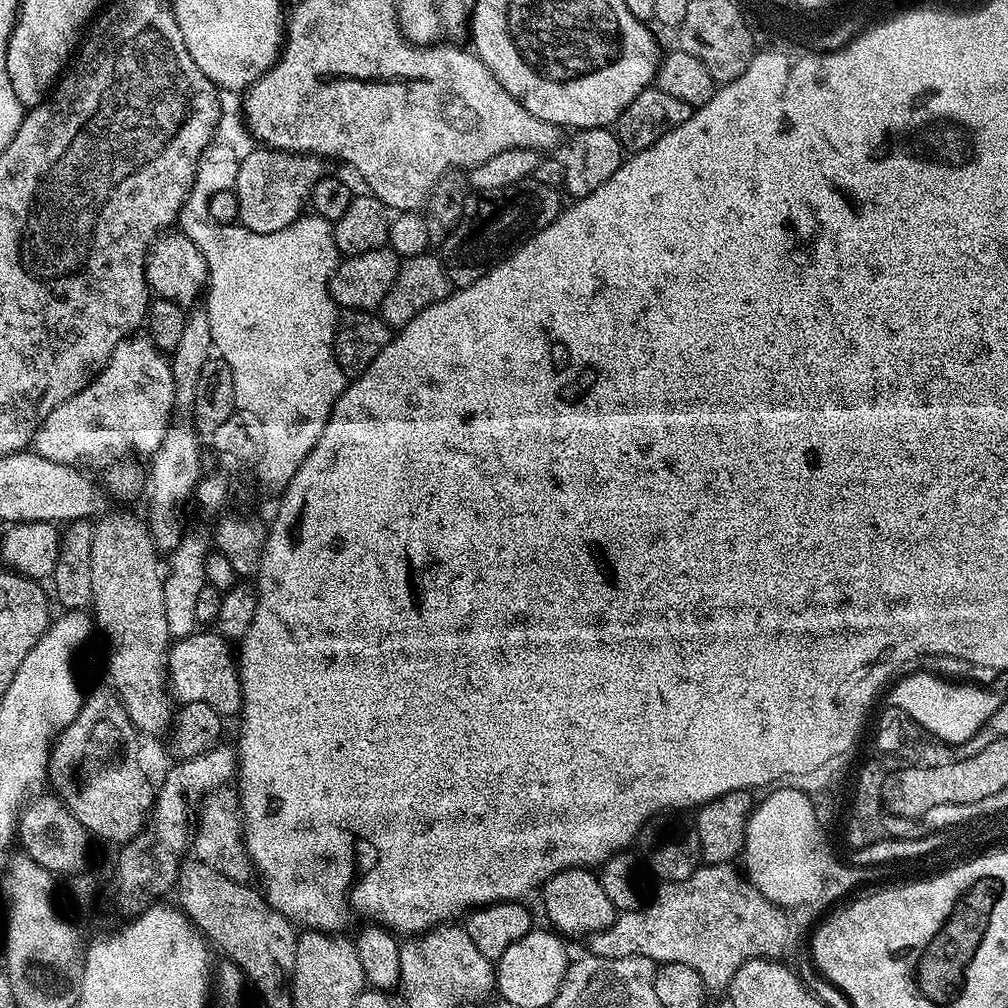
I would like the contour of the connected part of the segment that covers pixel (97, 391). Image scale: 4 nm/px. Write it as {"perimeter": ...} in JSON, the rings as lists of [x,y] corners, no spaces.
{"perimeter":[[[133,334],[123,340],[108,359],[107,364],[93,375],[84,388],[78,390],[62,406],[46,417],[32,437],[31,447],[50,462],[79,465],[79,460],[105,469],[108,465],[123,461],[133,452],[136,456],[151,458],[164,444],[168,429],[173,423],[174,386],[171,359],[152,344],[144,334]]]}

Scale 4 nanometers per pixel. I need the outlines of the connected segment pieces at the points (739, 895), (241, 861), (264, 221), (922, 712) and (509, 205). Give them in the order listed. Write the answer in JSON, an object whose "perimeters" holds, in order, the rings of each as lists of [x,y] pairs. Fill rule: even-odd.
{"perimeters":[[[[704,864],[697,868],[693,876],[686,878],[682,882],[674,882],[673,884],[661,883],[659,885],[660,889],[656,892],[656,897],[654,897],[653,900],[651,897],[651,899],[647,901],[646,906],[631,912],[620,912],[610,927],[587,937],[587,951],[598,958],[630,958],[631,956],[645,956],[660,964],[681,964],[682,966],[690,966],[690,970],[698,970],[698,974],[704,979],[705,989],[727,989],[728,985],[732,983],[734,974],[738,974],[738,970],[747,960],[776,958],[781,955],[779,952],[788,944],[788,920],[790,924],[789,913],[785,912],[783,908],[778,908],[775,904],[771,904],[770,901],[752,885],[751,880],[745,878],[739,871],[736,873],[734,869],[735,867],[726,864]]],[[[221,786],[203,797],[199,805],[200,817],[195,817],[194,831],[190,836],[190,848],[195,859],[201,860],[210,870],[218,870],[226,878],[238,884],[248,884],[254,869],[248,851],[244,849],[244,825],[240,814],[240,797],[231,787]],[[204,804],[204,805],[203,805]]],[[[258,146],[246,156],[238,170],[236,187],[239,223],[254,233],[283,232],[295,223],[311,201],[314,186],[325,173],[325,164],[309,153],[277,152]]],[[[913,672],[904,679],[892,684],[886,698],[892,704],[891,707],[897,712],[904,713],[905,716],[919,721],[919,726],[930,730],[938,738],[942,738],[945,744],[955,746],[967,742],[968,739],[979,730],[980,727],[1006,702],[1006,696],[999,686],[981,686],[971,682],[953,682],[951,679],[941,678],[936,674],[927,672]]],[[[531,178],[502,190],[469,195],[462,218],[438,252],[449,281],[457,289],[465,288],[470,282],[478,282],[482,274],[490,274],[494,266],[506,262],[506,258],[513,256],[538,230],[546,230],[546,226],[560,216],[559,195],[557,189]]]]}

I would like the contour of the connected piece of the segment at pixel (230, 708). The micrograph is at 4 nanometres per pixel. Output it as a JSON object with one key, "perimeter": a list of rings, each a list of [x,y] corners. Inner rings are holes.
{"perimeter":[[[196,630],[184,639],[177,639],[168,649],[168,686],[171,695],[180,704],[190,702],[206,702],[221,716],[221,718],[235,717],[240,711],[240,670],[237,657],[230,649],[229,641],[225,640],[215,630]]]}

